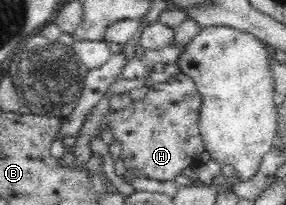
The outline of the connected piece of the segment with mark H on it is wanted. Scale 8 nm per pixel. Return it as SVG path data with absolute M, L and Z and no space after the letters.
M176 73L167 82L148 88L148 94L138 103L117 114L109 112L106 122L114 139L122 142L121 156L126 168L140 168L147 178L172 181L182 170L200 161L205 146L198 128L202 99L196 85L182 73Z

